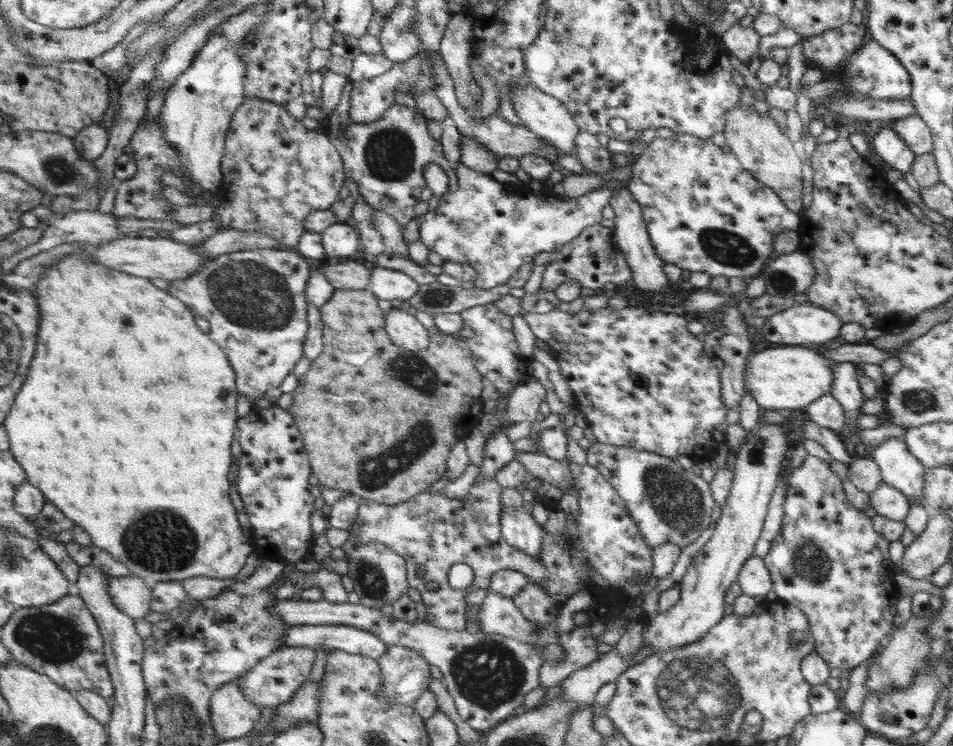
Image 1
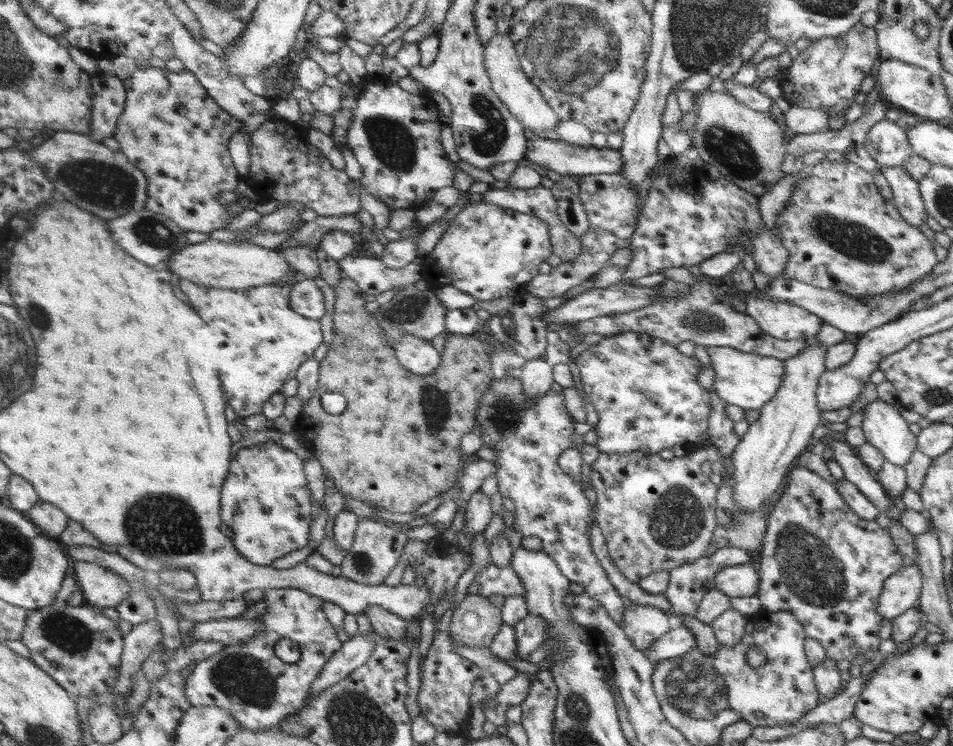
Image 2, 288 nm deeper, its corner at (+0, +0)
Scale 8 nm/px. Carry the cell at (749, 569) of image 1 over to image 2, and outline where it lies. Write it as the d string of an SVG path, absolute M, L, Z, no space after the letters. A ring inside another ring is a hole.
M755 564L727 566L715 574L713 584L729 598L753 598L759 594L759 574Z

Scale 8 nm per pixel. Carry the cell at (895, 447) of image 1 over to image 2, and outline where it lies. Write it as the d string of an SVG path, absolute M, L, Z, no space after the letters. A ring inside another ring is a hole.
M877 400L865 408L865 418L863 418L861 430L865 432L867 444L875 446L875 450L879 450L879 454L885 458L885 462L891 462L891 464L903 468L909 462L911 454L917 450L917 436L913 436L907 430L907 426L909 424L891 408L891 404Z

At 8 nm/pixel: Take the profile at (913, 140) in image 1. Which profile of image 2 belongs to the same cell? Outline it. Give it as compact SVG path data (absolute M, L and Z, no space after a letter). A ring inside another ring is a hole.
M887 118L879 120L867 134L865 150L873 162L883 166L903 166L915 152L907 138L907 128L899 128Z

